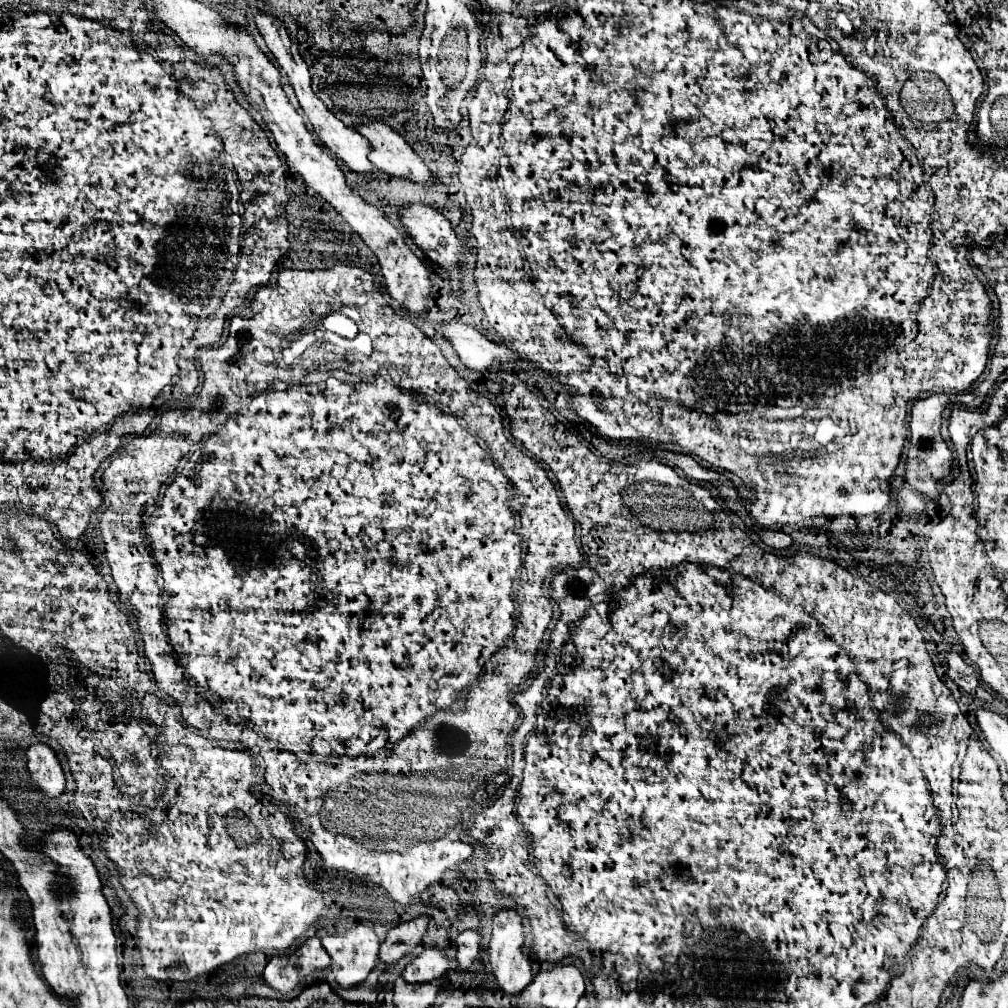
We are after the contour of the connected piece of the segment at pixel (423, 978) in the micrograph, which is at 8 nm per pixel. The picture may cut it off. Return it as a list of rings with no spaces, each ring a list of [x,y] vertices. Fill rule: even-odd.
[[[424,949],[420,957],[416,957],[402,973],[402,979],[406,983],[430,983],[438,977],[442,977],[448,971],[450,961],[442,955],[442,951],[436,949]]]

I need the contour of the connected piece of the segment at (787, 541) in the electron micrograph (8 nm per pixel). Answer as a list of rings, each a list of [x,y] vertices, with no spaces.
[[[757,528],[757,533],[760,536],[762,543],[774,549],[788,549],[792,545],[792,539],[789,535],[781,531],[772,531],[770,529]]]

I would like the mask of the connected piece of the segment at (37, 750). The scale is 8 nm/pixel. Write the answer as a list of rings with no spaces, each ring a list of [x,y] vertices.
[[[36,743],[26,751],[26,769],[34,789],[46,797],[58,797],[64,793],[64,773],[56,753],[46,743]]]

